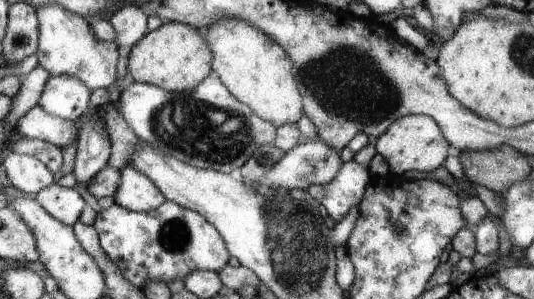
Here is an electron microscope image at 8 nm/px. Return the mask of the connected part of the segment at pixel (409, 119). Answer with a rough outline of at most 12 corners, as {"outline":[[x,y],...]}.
{"outline":[[399,118],[375,140],[389,172],[430,173],[451,147],[437,121]]}

